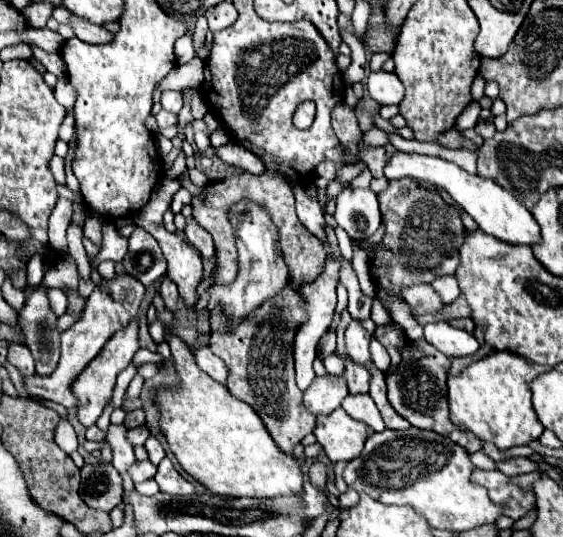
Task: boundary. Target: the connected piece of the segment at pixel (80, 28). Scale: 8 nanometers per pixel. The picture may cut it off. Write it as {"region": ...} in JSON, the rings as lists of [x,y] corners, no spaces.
{"region":[[[77,16],[71,20],[71,24],[75,28],[75,34],[87,44],[105,44],[105,42],[111,42],[111,38],[113,38],[113,34],[107,32],[105,28],[97,26],[97,24],[91,24],[87,20],[81,20]]]}

